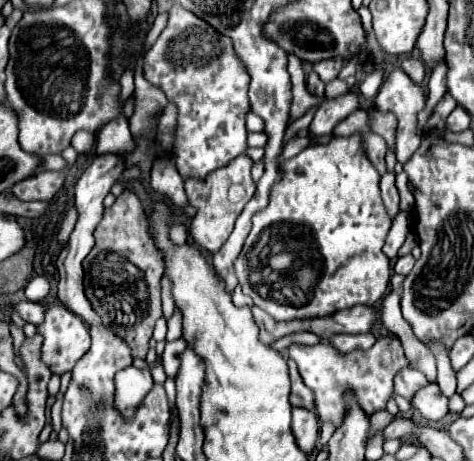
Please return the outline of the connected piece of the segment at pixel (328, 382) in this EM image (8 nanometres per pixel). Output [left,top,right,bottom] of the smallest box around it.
[288,337,410,427]

